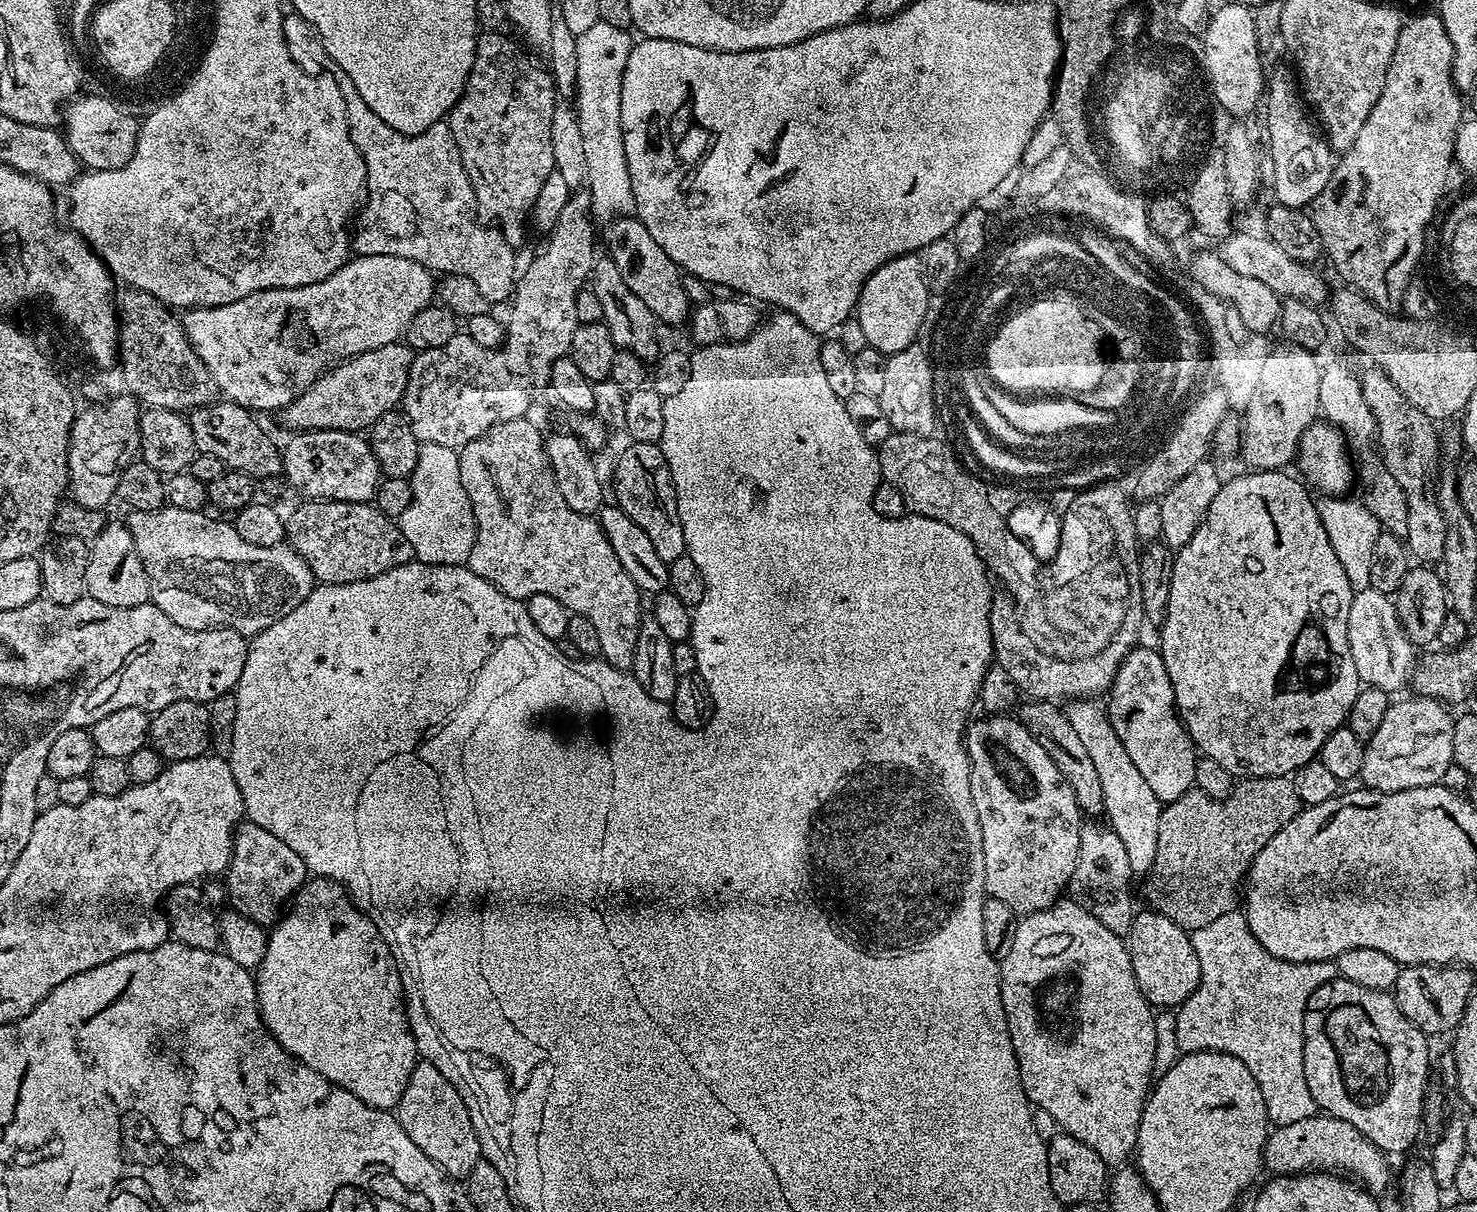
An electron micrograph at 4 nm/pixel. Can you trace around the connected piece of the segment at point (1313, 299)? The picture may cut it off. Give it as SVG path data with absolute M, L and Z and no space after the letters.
M1238 232L1231 233L1223 241L1223 248L1220 248L1220 255L1232 270L1263 282L1283 299L1300 300L1313 306L1323 305L1322 302L1329 299L1330 288L1327 288L1325 280L1316 272L1315 267L1288 258L1267 235Z

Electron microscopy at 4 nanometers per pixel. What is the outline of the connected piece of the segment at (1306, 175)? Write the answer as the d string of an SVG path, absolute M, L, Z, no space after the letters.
M1276 72L1273 76L1271 73L1266 84L1268 148L1272 151L1272 184L1276 187L1275 203L1304 210L1318 198L1318 194L1322 194L1322 190L1326 190L1326 182L1330 182L1332 177L1334 152L1327 139L1318 131L1310 115L1309 105L1293 73L1289 72Z

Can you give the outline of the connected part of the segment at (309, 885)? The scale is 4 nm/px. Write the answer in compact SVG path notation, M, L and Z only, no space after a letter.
M309 878L304 881L302 887L296 891L296 895L290 901L290 910L285 911L280 919L271 925L268 932L266 954L262 958L259 968L255 969L254 975L256 978L256 1001L260 1007L262 1022L266 1026L266 1030L289 1054L295 1056L298 1062L310 1066L310 1070L314 1070L322 1078L342 1086L342 1090L350 1090L350 1094L354 1094L354 1098L362 1098L362 1102L375 1108L395 1109L396 1103L402 1098L402 1090L406 1090L406 1082L410 1082L410 1074L418 1059L404 1005L406 980L402 975L401 965L394 955L393 945L386 939L380 925L363 907L352 901L351 896L341 884L323 878Z

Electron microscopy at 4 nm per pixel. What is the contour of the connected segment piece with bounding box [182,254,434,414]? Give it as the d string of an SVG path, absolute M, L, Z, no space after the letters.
M374 254L373 256L353 255L334 274L322 278L322 282L310 282L310 286L294 286L293 288L271 288L270 290L258 290L254 294L246 294L246 298L238 298L238 302L226 302L226 306L210 306L209 308L189 308L183 313L182 323L184 333L190 342L190 346L198 354L198 358L206 366L210 374L215 391L225 400L231 400L234 404L240 404L243 408L253 413L272 412L284 408L298 394L306 391L319 376L327 372L341 360L349 360L351 356L357 356L370 350L378 350L387 344L397 343L407 333L410 322L418 310L428 307L434 300L434 276L423 264L414 262L410 258L398 258L390 254Z

